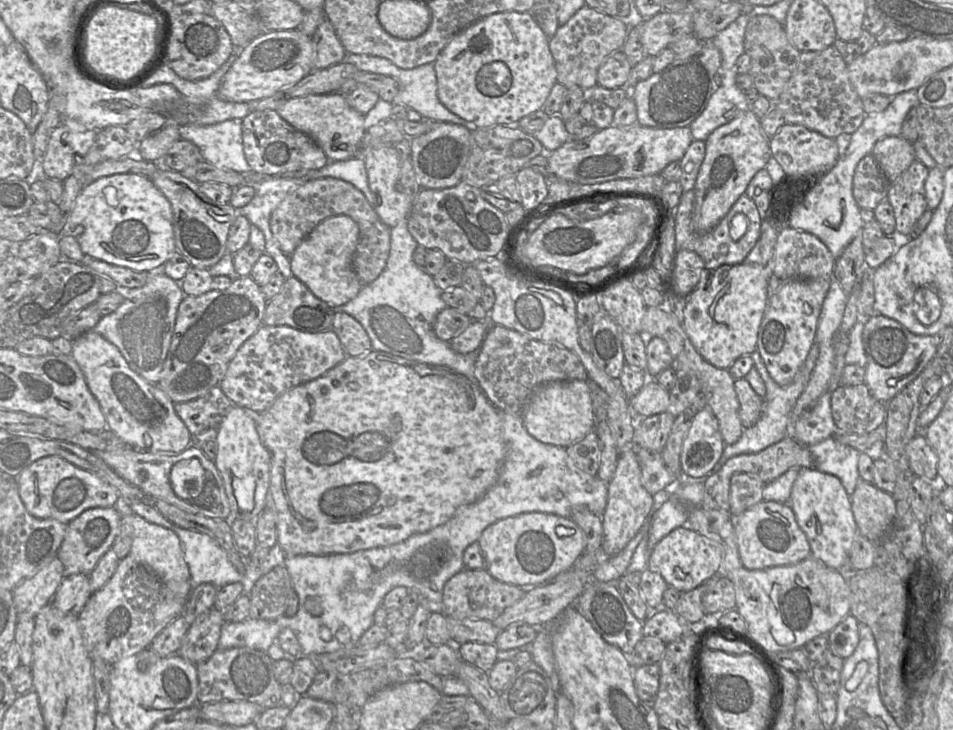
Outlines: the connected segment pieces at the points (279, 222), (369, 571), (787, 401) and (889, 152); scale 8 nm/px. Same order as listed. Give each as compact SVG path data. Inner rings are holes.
M325 177L306 181L289 193L272 212L270 229L281 251L291 257L297 246L323 220L347 215L359 227L359 238L352 257L352 267L362 285L374 281L386 266L390 251L390 228L385 225L364 194L342 179Z
M501 412L503 439L506 444L506 455L497 481L477 501L459 506L454 515L444 524L427 532L414 534L406 540L388 547L360 550L347 554L329 555L295 555L286 556L283 565L288 570L292 580L293 590L299 598L298 611L292 617L283 615L276 620L268 621L255 618L245 618L241 622L225 622L217 650L247 647L266 652L271 644L276 643L278 634L285 628L290 628L300 644L300 655L307 657L322 653L349 649L358 645L363 633L373 624L375 610L382 604L385 595L395 587L404 586L417 592L422 600L428 600L434 606L440 606L443 589L446 582L464 569L463 553L472 543L477 542L491 524L508 517L528 512L543 512L561 517L570 517L578 510L587 509L595 515L602 515L607 504L608 483L597 476L590 476L575 467L569 459L566 448L542 443L533 438L525 429L520 414ZM307 598L319 598L322 613L313 616L305 609ZM322 626L331 632L331 639L324 641L319 636Z
M815 341L815 343L812 345L805 362L799 369L799 371L796 373L794 379L791 383L780 386L777 384L774 379L771 377L770 373L767 370L767 367L763 361L763 358L760 354L760 352L757 350L754 351L751 356L754 361L754 366L758 370L761 378L763 379L765 386L766 386L766 394L764 399L764 407L762 415L760 416L759 420L751 427L745 428L743 430L743 433L739 440L733 444L726 445L724 447L723 453L719 459L719 461L716 463L716 465L712 468L712 470L703 477L690 477L685 474L681 474L678 477L679 481L687 481L688 483L705 483L706 479L713 475L714 473L718 472L721 467L725 464L725 462L730 459L731 457L734 457L736 455L740 454L747 454L747 453L757 453L765 448L781 441L785 437L789 435L789 425L791 423L791 413L796 405L796 402L802 392L804 391L811 373L815 367L816 360L818 358L819 349L818 349L818 343Z
M901 136L880 139L872 149L872 155L889 182L897 179L916 159L913 144Z

